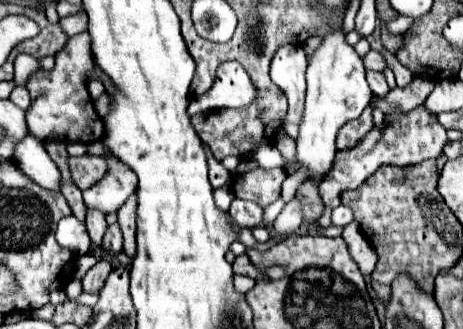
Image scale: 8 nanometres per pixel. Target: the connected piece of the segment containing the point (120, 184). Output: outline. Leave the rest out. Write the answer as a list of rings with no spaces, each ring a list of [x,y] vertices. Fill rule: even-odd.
[[[106,151],[104,159],[108,163],[108,173],[96,185],[84,191],[84,203],[86,207],[112,213],[118,211],[122,203],[136,191],[138,177],[132,169],[128,169],[128,165],[118,161],[112,153]]]

